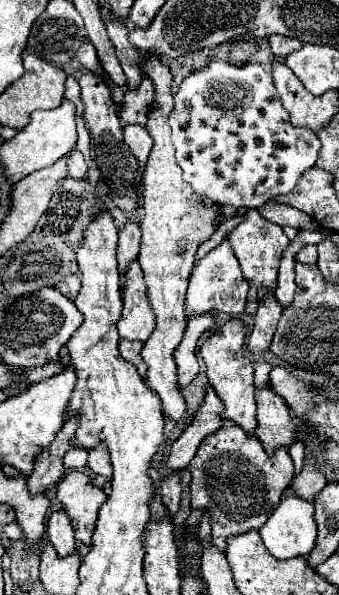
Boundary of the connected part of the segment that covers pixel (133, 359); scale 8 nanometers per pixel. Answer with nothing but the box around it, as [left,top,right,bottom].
[120,339,148,377]

